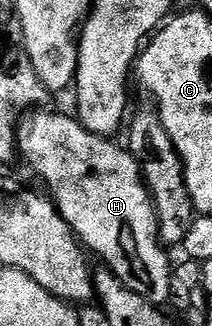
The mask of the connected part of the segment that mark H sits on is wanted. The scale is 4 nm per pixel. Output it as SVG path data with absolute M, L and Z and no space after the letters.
M31 110L16 124L16 139L21 159L30 163L30 168L46 183L45 191L54 201L64 222L79 241L91 253L102 259L101 263L124 282L124 286L140 294L148 302L159 306L170 300L172 290L172 259L161 240L158 239L158 223L154 204L150 201L150 191L142 183L142 172L134 155L125 147L113 144L113 139L90 132L73 115L57 116L47 110Z

